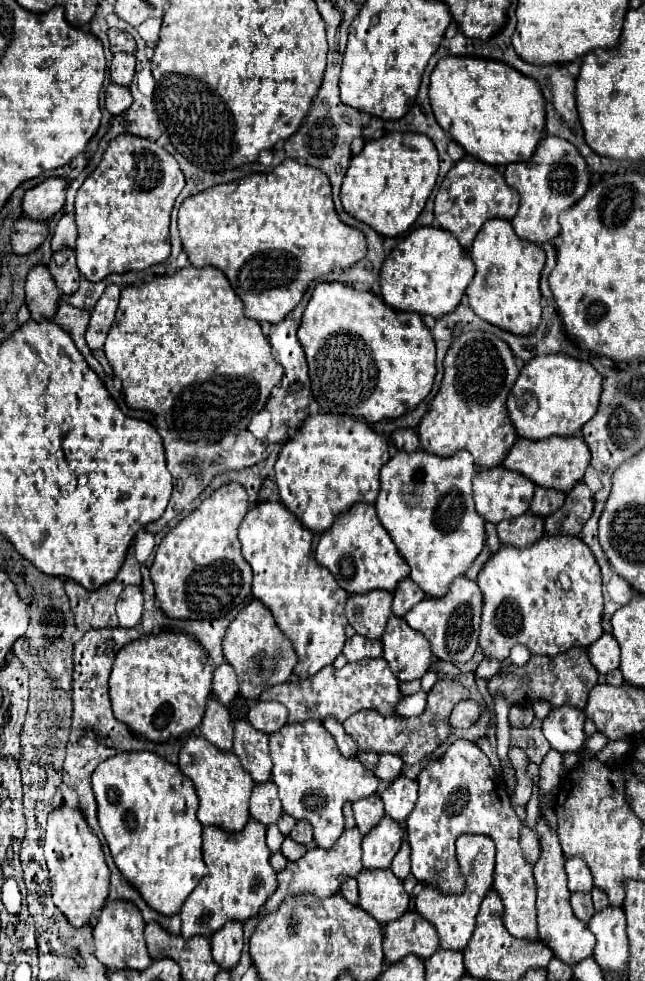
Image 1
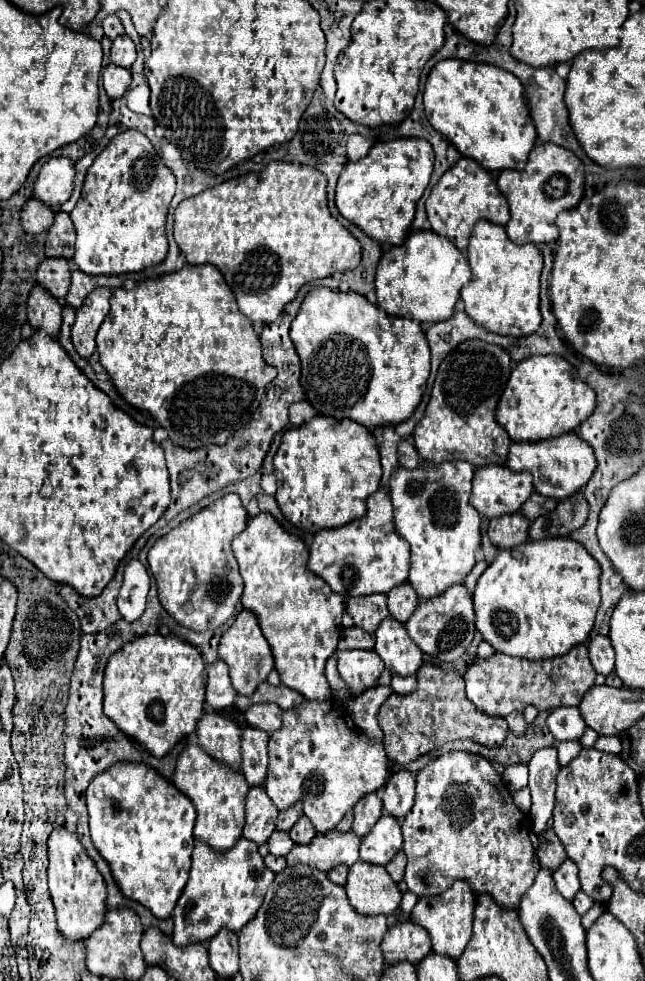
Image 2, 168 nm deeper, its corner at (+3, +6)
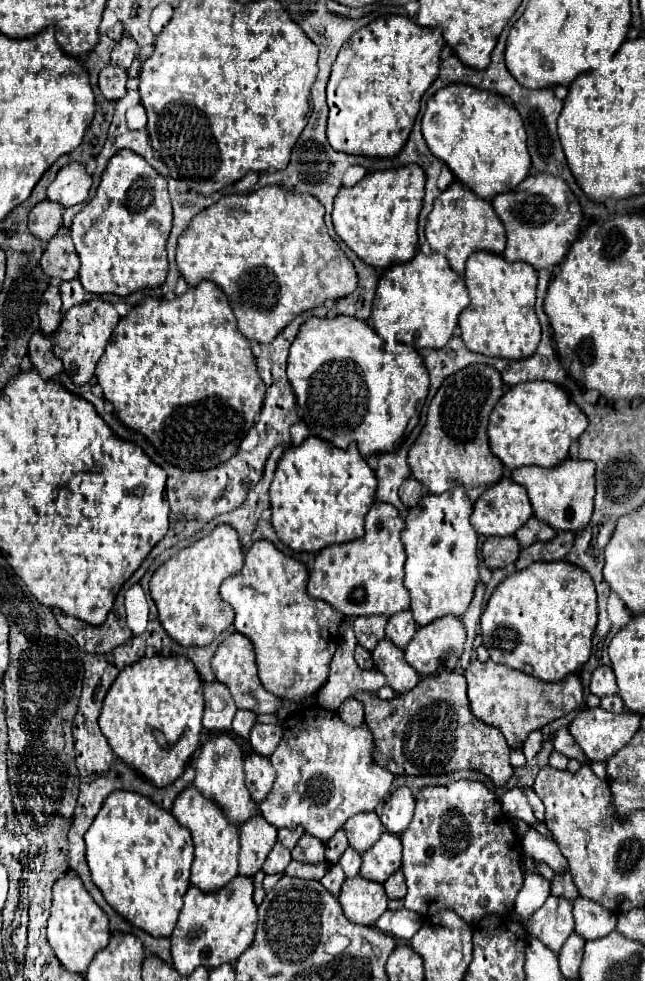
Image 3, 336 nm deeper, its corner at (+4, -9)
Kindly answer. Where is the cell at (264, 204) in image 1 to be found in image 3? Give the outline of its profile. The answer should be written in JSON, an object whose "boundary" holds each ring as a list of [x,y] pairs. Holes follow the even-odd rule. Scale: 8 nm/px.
{"boundary":[[[264,186],[250,194],[230,194],[196,214],[178,238],[176,264],[180,274],[192,286],[202,280],[218,284],[228,296],[240,332],[248,340],[256,340],[260,344],[272,342],[298,314],[324,304],[328,298],[348,296],[358,286],[352,262],[326,230],[324,206],[320,200],[312,194],[308,196],[284,190],[282,186]]]}

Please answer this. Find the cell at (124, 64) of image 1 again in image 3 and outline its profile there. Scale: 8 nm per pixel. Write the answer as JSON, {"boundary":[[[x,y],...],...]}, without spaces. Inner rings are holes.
{"boundary":[[[122,38],[110,56],[110,64],[112,66],[122,66],[122,68],[130,68],[132,60],[134,60],[134,50],[136,50],[136,42],[132,38]]]}

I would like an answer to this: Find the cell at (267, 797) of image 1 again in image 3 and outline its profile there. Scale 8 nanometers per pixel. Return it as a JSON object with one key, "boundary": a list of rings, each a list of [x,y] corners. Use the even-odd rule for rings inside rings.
{"boundary":[[[254,814],[240,826],[240,866],[238,874],[254,876],[272,846],[276,844],[276,828],[268,824],[260,814]]]}

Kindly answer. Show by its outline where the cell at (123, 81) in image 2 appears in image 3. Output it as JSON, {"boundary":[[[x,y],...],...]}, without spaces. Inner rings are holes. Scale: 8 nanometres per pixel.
{"boundary":[[[106,66],[98,76],[98,86],[106,100],[116,102],[126,96],[126,80],[128,80],[128,74],[124,68]]]}

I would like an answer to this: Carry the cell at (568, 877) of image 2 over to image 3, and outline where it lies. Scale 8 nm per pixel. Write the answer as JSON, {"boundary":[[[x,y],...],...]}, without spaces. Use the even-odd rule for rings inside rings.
{"boundary":[[[550,896],[528,920],[528,932],[544,942],[552,952],[558,952],[566,938],[574,932],[572,918],[574,902],[562,896]]]}

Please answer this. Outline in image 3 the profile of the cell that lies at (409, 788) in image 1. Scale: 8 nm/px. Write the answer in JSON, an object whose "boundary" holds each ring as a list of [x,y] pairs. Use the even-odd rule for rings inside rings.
{"boundary":[[[402,786],[396,792],[392,792],[382,804],[380,820],[388,828],[388,832],[402,834],[412,820],[412,812],[414,812],[414,794],[410,792],[410,788]]]}

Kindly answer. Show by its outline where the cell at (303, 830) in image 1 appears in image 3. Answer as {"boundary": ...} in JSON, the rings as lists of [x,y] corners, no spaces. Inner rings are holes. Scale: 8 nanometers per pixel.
{"boundary":[[[304,834],[298,844],[294,846],[292,850],[292,858],[296,862],[308,862],[308,864],[318,864],[318,862],[324,862],[324,842],[316,840],[314,836],[308,836]]]}

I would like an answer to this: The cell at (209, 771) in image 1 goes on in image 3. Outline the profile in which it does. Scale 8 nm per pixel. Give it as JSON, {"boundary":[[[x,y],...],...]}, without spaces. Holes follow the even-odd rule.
{"boundary":[[[194,784],[182,790],[172,806],[174,818],[192,832],[194,840],[194,864],[192,864],[192,884],[202,890],[214,892],[228,884],[238,874],[238,826],[228,822],[226,814],[220,812],[218,804],[212,798],[206,798]]]}

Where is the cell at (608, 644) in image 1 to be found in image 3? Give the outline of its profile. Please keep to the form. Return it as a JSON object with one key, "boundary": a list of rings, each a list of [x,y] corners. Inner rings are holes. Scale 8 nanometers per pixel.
{"boundary":[[[600,664],[594,672],[592,672],[592,682],[590,682],[590,692],[596,694],[598,698],[602,696],[610,696],[616,694],[616,674],[610,666]]]}

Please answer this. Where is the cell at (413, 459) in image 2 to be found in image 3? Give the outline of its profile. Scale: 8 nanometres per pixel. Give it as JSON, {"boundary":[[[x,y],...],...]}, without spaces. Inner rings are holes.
{"boundary":[[[406,478],[404,480],[404,484],[400,486],[400,498],[402,498],[402,502],[410,508],[412,504],[416,504],[416,500],[422,496],[422,484],[416,480],[416,478]]]}

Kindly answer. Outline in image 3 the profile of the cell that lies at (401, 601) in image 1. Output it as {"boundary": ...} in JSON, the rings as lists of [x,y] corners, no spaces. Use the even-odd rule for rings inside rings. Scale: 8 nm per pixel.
{"boundary":[[[402,610],[402,612],[396,612],[396,614],[392,614],[392,616],[388,618],[386,636],[388,636],[396,646],[404,648],[404,646],[412,640],[412,636],[414,636],[414,632],[416,632],[416,626],[418,626],[418,624],[416,624],[412,612],[410,612],[410,610]]]}

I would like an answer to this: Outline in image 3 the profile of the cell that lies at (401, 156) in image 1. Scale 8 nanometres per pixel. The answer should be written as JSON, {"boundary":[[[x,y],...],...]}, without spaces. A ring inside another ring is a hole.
{"boundary":[[[406,164],[390,170],[366,174],[358,184],[340,188],[332,222],[336,234],[354,250],[366,264],[374,268],[390,268],[412,260],[418,244],[418,214],[422,210],[426,174],[418,164]]]}

